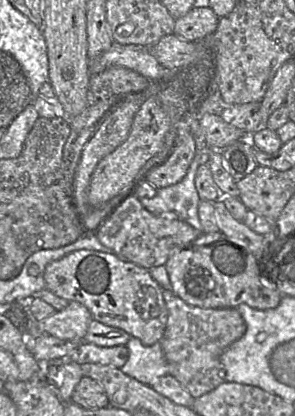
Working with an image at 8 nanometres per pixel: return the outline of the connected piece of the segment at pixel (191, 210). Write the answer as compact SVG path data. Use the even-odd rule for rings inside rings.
M198 146L184 178L177 184L157 189L152 198L141 198L143 207L154 215L177 219L202 232L198 217L199 195L195 188L195 175L200 165L207 163L210 147Z

